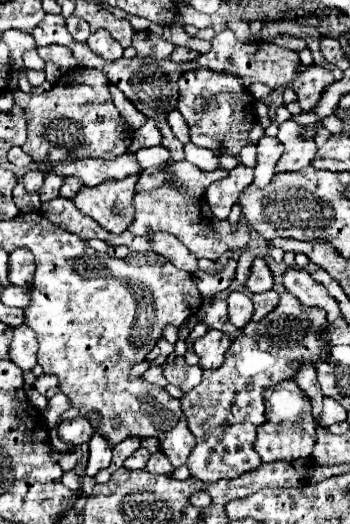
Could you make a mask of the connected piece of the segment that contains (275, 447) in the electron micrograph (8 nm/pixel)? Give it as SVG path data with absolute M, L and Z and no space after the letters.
M284 380L264 392L264 404L266 420L258 428L256 438L256 452L260 454L262 462L294 462L310 456L312 446L316 442L314 436L316 424L312 418L312 408L306 392L294 380Z

